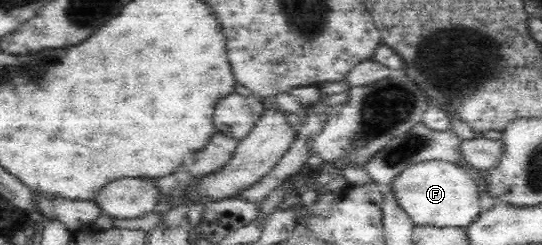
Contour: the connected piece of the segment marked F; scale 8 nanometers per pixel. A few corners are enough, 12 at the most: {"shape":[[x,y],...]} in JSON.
{"shape":[[407,166],[392,181],[419,226],[462,228],[482,214],[469,168]]}

